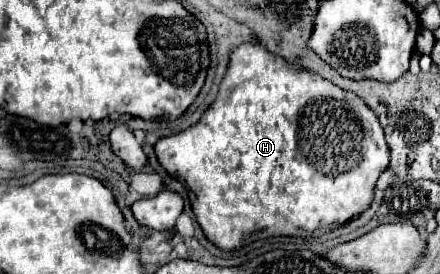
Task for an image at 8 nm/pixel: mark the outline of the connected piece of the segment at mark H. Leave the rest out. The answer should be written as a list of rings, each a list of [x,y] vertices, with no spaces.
[[[248,41],[242,45],[236,45],[230,49],[228,55],[228,69],[226,75],[218,87],[218,95],[214,99],[214,103],[202,113],[200,121],[176,135],[170,137],[162,137],[156,145],[154,145],[158,163],[176,179],[186,181],[188,189],[188,197],[196,221],[200,223],[204,235],[222,249],[234,249],[242,245],[242,239],[250,233],[262,233],[264,237],[278,237],[278,235],[292,235],[292,237],[318,237],[324,233],[330,233],[332,229],[338,229],[340,225],[344,225],[346,221],[358,217],[360,213],[364,213],[374,197],[374,185],[376,179],[380,177],[380,173],[386,169],[390,157],[388,157],[388,145],[384,141],[384,131],[376,119],[376,115],[372,113],[370,107],[364,105],[364,101],[350,93],[344,91],[340,87],[336,87],[332,81],[320,77],[316,71],[304,69],[300,65],[290,65],[284,57],[274,55],[272,51],[268,51],[266,47],[262,47],[256,41]]]

